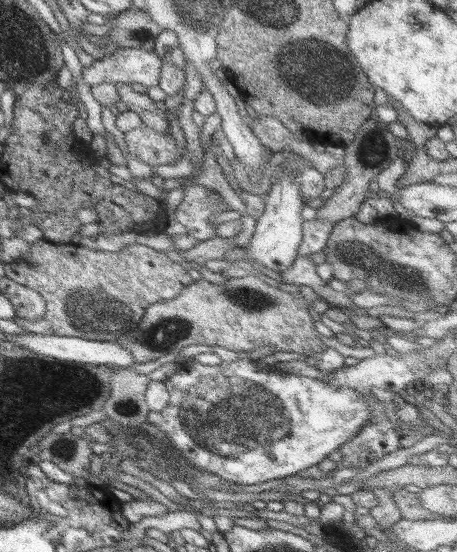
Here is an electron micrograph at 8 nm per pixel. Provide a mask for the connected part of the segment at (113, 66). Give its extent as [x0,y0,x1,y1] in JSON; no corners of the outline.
[82,48,162,88]

